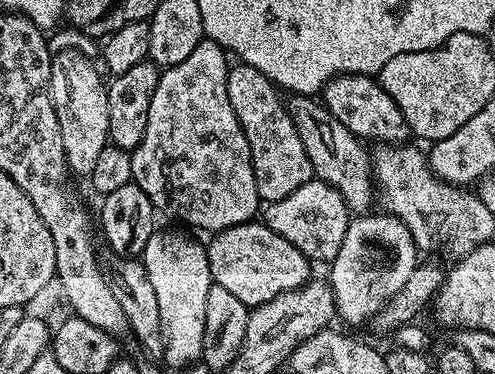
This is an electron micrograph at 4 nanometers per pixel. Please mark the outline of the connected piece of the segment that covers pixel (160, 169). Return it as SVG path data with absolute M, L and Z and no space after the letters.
M207 37L194 45L186 61L166 67L160 71L160 80L150 98L149 117L142 141L130 151L132 159L132 180L150 197L153 208L172 219L181 219L200 231L215 233L225 231L234 225L255 220L256 210L262 207L262 200L254 181L254 165L250 157L250 145L246 133L230 105L230 93L226 93L229 52Z

